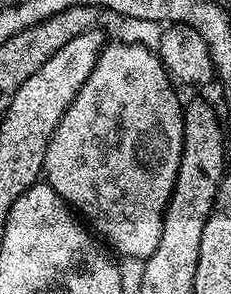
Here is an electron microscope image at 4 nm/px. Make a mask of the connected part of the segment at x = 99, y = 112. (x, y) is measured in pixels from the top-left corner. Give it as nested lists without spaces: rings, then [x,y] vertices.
[[[112,43],[104,45],[89,80],[81,84],[73,104],[61,116],[61,124],[57,124],[45,152],[43,174],[47,185],[86,219],[90,229],[112,251],[146,260],[157,248],[157,240],[161,240],[163,214],[181,168],[185,106],[179,103],[176,83],[154,49],[141,43]]]

